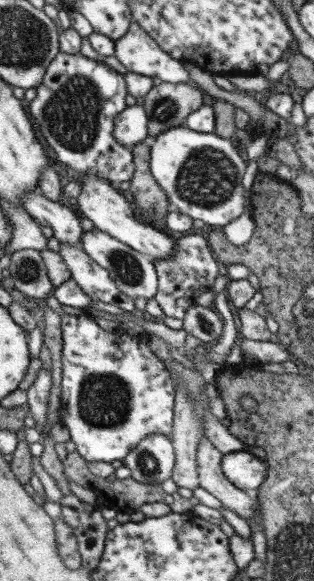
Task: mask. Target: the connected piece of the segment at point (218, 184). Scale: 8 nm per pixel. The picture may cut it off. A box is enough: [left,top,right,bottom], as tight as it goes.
[147,126,245,228]

